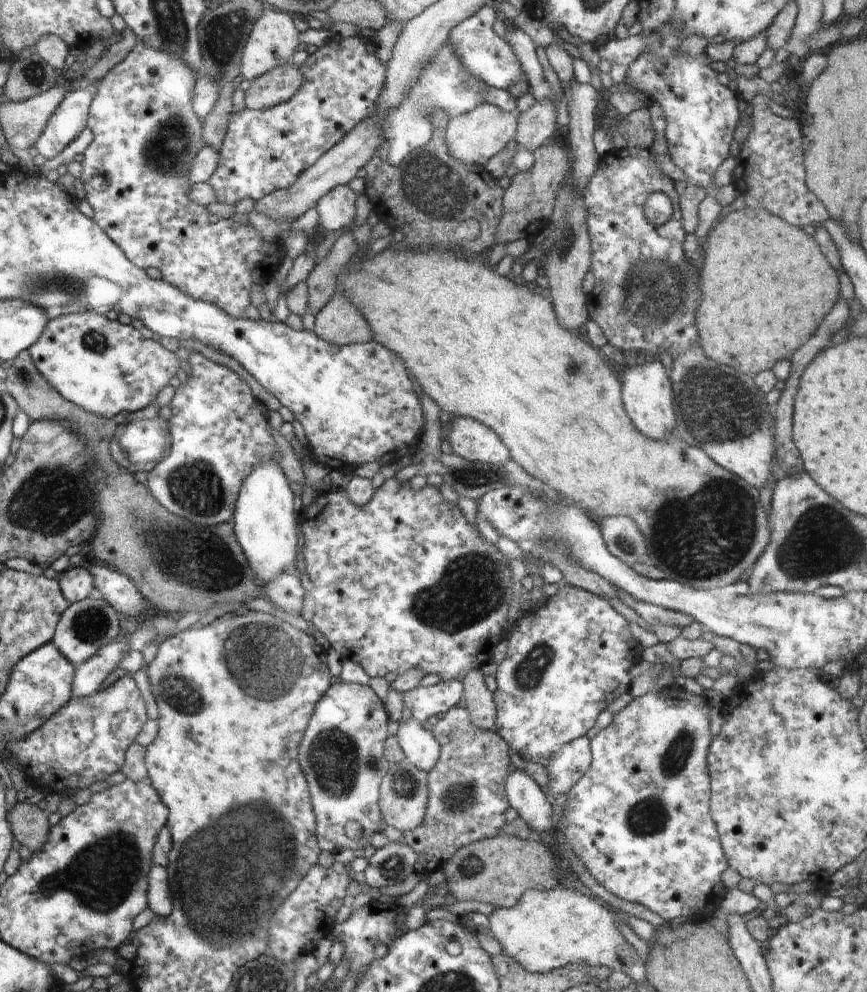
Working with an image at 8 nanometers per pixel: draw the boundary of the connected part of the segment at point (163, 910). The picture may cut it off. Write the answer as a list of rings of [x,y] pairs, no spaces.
[[[152,865],[148,873],[148,904],[154,914],[165,917],[173,909],[171,890],[168,884],[167,868]]]

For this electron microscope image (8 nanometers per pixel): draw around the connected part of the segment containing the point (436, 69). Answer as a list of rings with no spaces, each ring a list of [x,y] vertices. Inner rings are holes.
[[[446,42],[439,52],[434,56],[428,67],[423,69],[422,74],[412,87],[405,93],[405,99],[398,107],[387,113],[383,121],[383,133],[385,142],[389,142],[387,161],[392,166],[398,166],[404,158],[413,150],[424,146],[431,139],[431,126],[427,122],[427,116],[434,109],[444,109],[450,114],[460,114],[472,110],[481,103],[479,91],[488,84],[475,79],[462,68]]]

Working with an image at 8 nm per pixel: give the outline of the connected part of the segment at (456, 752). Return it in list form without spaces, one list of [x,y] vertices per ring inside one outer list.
[[[452,707],[448,712],[440,718],[435,720],[435,723],[432,726],[431,730],[432,736],[436,738],[440,747],[440,754],[437,760],[437,763],[434,765],[432,770],[427,772],[427,789],[428,789],[428,802],[426,805],[426,810],[423,816],[423,821],[420,823],[418,828],[415,828],[411,831],[406,831],[403,833],[404,841],[412,850],[417,854],[417,864],[415,865],[416,872],[422,873],[423,876],[430,875],[434,871],[440,870],[443,864],[446,861],[449,861],[454,853],[463,846],[469,845],[470,843],[479,841],[480,839],[490,839],[497,838],[502,835],[500,830],[504,828],[506,824],[506,819],[504,818],[504,812],[510,807],[510,803],[507,799],[506,789],[505,789],[505,780],[510,774],[510,763],[511,758],[509,757],[509,750],[511,749],[504,739],[496,732],[496,730],[484,730],[480,727],[477,727],[470,718],[468,711],[460,707]]]

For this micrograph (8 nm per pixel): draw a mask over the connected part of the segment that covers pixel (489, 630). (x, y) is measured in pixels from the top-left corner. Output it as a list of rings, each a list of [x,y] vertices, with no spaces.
[[[392,476],[375,490],[370,502],[362,506],[350,501],[345,489],[331,488],[319,493],[310,506],[302,508],[299,512],[299,524],[304,536],[304,550],[302,550],[304,568],[314,585],[314,591],[311,593],[314,616],[311,621],[315,627],[315,633],[322,642],[327,647],[334,648],[343,661],[355,662],[372,679],[383,678],[390,672],[401,675],[420,668],[417,672],[422,677],[437,674],[442,681],[462,682],[471,670],[478,669],[492,660],[494,646],[499,643],[507,627],[506,614],[512,598],[512,571],[509,562],[497,545],[484,542],[479,529],[466,521],[458,505],[444,500],[439,487],[426,485],[422,489],[414,490],[410,487],[409,481],[400,482],[396,476]]]

